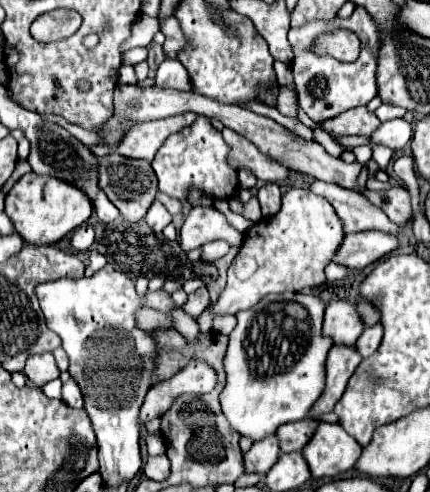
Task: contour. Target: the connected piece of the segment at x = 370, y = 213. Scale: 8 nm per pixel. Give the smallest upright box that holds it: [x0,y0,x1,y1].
[310,181,404,237]

